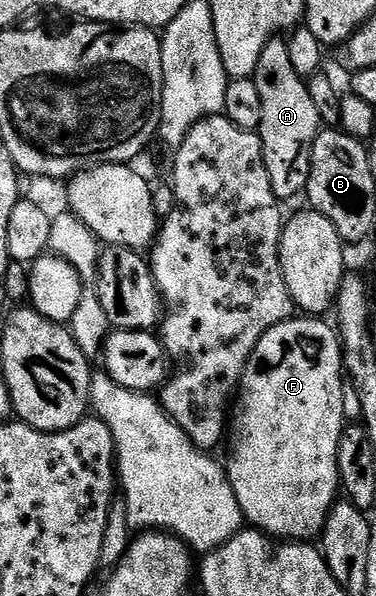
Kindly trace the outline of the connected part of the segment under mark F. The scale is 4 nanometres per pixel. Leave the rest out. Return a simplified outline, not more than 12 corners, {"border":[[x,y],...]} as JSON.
{"border":[[337,328],[260,338],[226,427],[245,520],[315,540],[341,490]]}

